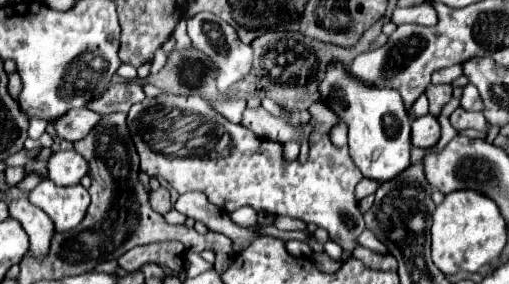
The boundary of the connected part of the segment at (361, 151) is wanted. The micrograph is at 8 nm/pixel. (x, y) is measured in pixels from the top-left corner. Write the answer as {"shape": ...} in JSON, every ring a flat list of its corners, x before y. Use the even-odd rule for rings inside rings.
{"shape":[[339,64,329,66,329,74,325,76,325,82,321,82,321,100,349,126,349,156,353,164,361,170,361,174,375,182,389,182,395,176,399,176,403,170,411,164,411,120,405,114,405,108,401,106,401,96,395,90,381,90,377,86,361,86,361,82,353,82,345,70,341,70]]}

